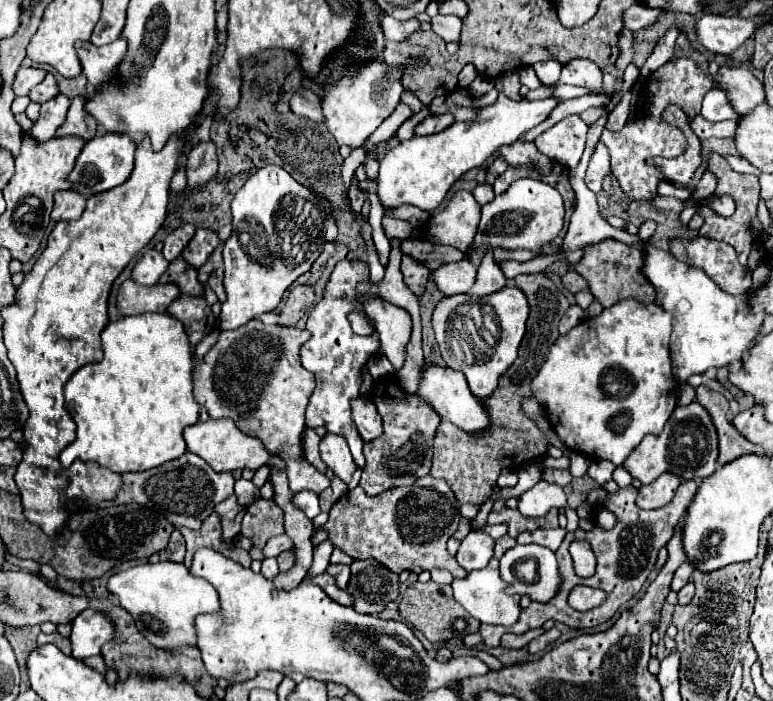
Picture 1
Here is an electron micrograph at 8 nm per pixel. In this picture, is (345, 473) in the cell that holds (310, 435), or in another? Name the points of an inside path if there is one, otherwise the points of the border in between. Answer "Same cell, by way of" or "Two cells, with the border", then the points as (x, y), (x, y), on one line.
Two cells, with the border (322, 437), (320, 443), (320, 455), (323, 459), (323, 462), (325, 462), (325, 464), (327, 464), (328, 467)

